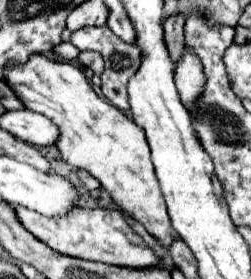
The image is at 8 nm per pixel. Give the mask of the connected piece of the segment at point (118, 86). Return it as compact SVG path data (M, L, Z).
M91 26L91 28L81 28L77 32L71 34L71 44L75 44L79 50L95 50L103 56L105 60L105 70L101 74L101 92L105 94L105 98L121 108L123 112L129 110L129 104L127 104L127 80L135 74L135 70L139 68L139 48L135 48L133 44L127 44L123 40L119 40L111 30L109 26Z

